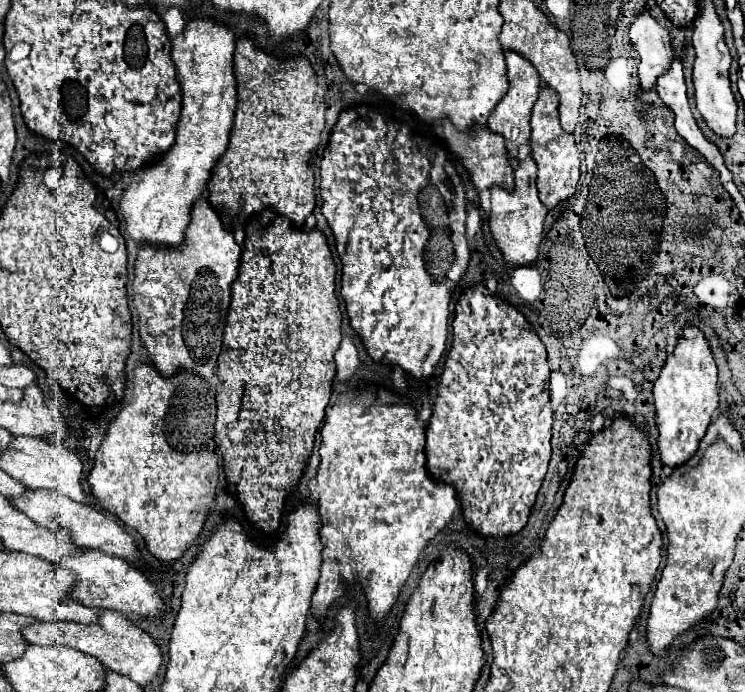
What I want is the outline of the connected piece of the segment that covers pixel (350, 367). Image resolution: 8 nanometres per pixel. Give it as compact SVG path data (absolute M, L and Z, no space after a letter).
M344 336L344 338L342 338L342 344L340 344L340 348L336 350L334 360L336 360L336 376L338 376L340 380L348 380L348 378L354 376L360 360L358 360L358 350L356 350L356 346L354 346L352 336Z

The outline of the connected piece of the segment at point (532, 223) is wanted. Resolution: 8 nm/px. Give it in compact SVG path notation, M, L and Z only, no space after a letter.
M526 156L524 160L518 160L518 166L514 170L514 190L506 192L500 186L490 188L490 200L492 200L492 210L490 210L490 230L492 236L498 244L498 248L504 254L504 260L508 266L524 266L532 264L538 256L538 248L542 242L542 226L548 210L538 198L536 190L536 162L532 156Z

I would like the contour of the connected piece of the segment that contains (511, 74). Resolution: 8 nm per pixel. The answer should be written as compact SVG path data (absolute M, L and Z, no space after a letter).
M508 50L506 52L506 64L508 64L508 80L510 80L510 88L504 94L504 98L496 104L496 108L492 110L490 118L488 118L488 128L496 134L502 134L506 140L506 148L510 152L512 158L518 156L518 146L530 140L530 112L532 106L538 98L538 90L540 90L540 74L536 72L536 68L532 66L530 60L526 60L522 54Z

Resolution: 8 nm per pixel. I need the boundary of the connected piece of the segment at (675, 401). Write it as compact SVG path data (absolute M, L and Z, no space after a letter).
M692 324L682 328L682 334L668 354L660 376L654 382L654 404L658 420L658 448L662 464L680 466L698 450L700 440L706 434L706 428L712 420L712 414L718 408L718 370L706 336Z

